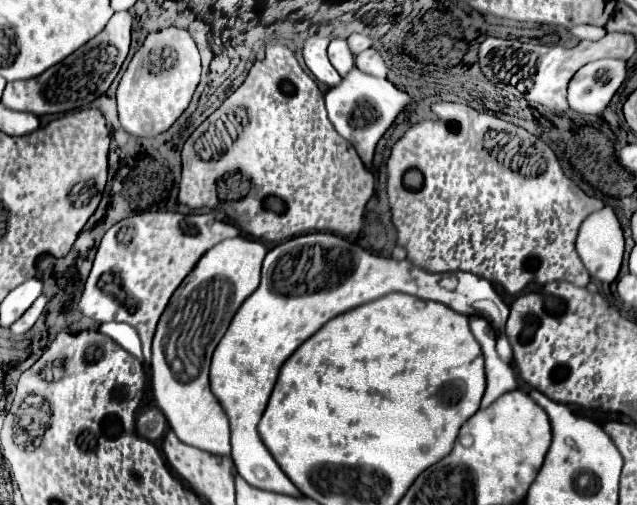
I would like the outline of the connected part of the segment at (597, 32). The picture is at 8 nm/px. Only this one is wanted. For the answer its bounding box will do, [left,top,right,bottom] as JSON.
[571,25,605,41]

